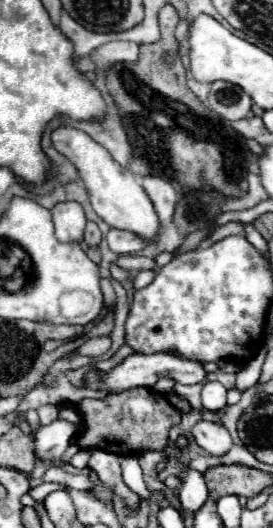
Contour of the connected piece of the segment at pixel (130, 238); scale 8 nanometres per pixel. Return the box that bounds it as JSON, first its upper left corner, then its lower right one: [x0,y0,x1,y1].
[106,228,148,254]

